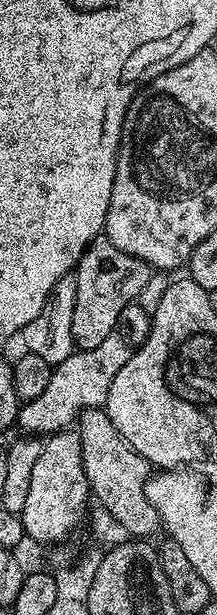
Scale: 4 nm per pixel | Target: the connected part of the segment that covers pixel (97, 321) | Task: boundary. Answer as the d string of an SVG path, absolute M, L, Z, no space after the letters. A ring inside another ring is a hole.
M95 239L86 246L76 266L76 311L72 311L72 335L78 349L91 349L115 336L122 312L137 302L151 272L146 262L120 251L110 241Z

